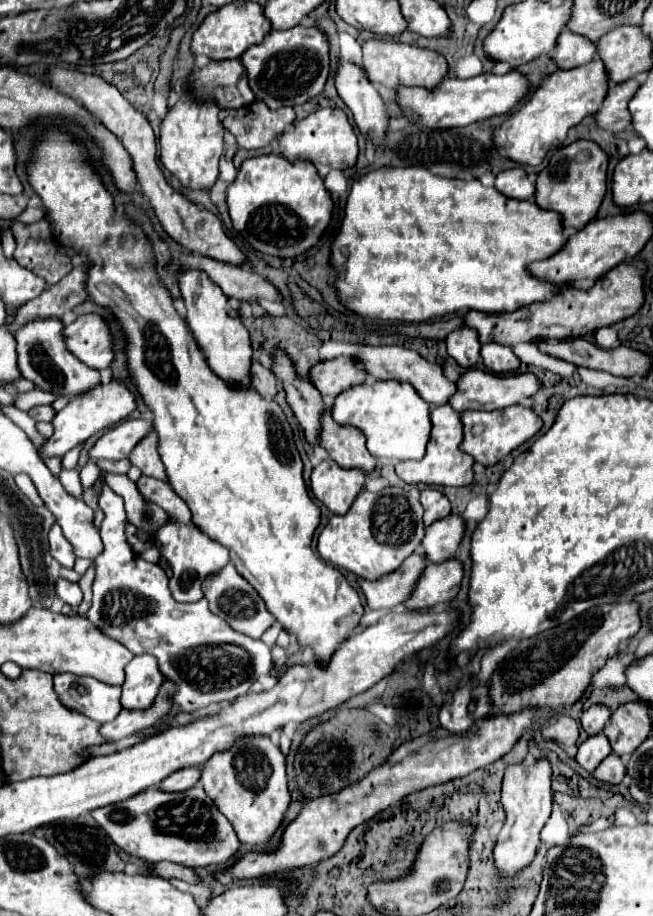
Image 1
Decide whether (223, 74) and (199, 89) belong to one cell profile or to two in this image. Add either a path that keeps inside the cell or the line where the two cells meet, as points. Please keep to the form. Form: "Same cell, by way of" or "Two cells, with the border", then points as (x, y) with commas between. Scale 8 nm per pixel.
Same cell, by way of (212, 84)

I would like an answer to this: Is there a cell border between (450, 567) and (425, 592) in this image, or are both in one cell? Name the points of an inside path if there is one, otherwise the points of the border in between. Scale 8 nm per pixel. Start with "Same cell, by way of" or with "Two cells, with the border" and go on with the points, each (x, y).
Same cell, by way of (443, 586)

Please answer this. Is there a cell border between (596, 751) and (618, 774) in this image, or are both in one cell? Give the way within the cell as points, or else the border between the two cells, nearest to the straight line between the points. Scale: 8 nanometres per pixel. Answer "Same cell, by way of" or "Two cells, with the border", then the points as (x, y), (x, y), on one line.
Two cells, with the border (593, 774), (593, 772), (596, 770), (596, 767), (598, 767), (598, 765), (600, 765), (600, 763), (608, 755), (610, 755), (610, 753), (613, 752)

